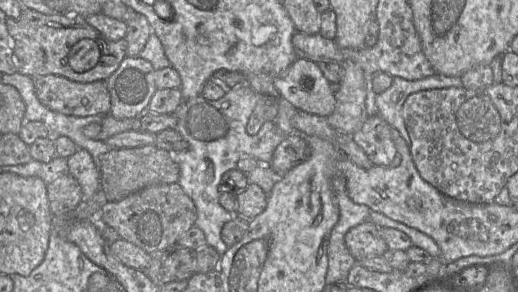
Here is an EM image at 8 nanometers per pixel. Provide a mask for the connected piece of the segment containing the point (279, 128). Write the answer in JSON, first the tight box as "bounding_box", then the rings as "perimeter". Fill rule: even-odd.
{"bounding_box":[169,85,298,256],"perimeter":[[[236,85],[228,89],[225,95],[218,100],[208,100],[201,95],[184,100],[175,111],[175,129],[188,143],[188,149],[185,151],[169,151],[171,159],[180,167],[178,184],[196,207],[195,226],[203,231],[207,245],[213,247],[221,256],[229,248],[221,239],[222,228],[235,217],[235,214],[226,211],[219,203],[219,183],[223,174],[237,169],[237,163],[242,157],[254,157],[258,160],[259,165],[246,173],[247,180],[249,183],[258,185],[265,194],[269,195],[273,186],[285,175],[274,171],[269,164],[277,146],[286,136],[295,133],[292,118],[297,111],[298,109],[284,97],[275,98],[258,93],[249,85]]]}

